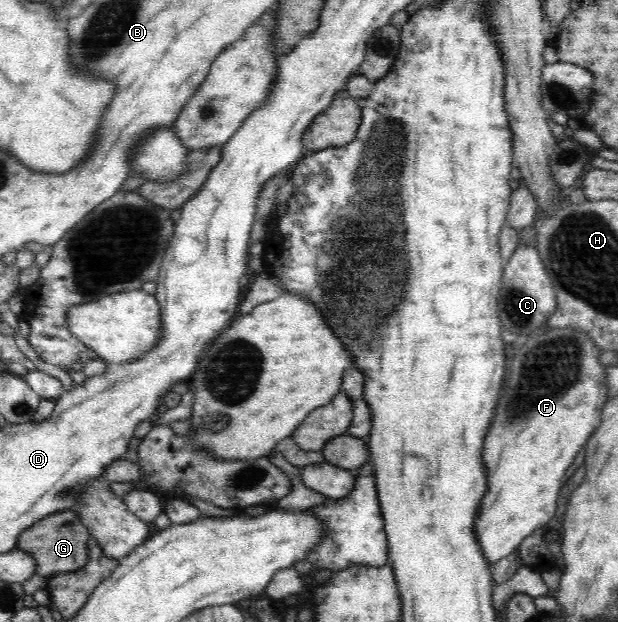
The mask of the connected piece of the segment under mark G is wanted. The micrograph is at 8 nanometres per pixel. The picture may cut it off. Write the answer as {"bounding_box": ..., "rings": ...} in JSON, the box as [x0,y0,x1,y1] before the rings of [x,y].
{"bounding_box":[16,510,91,579],"rings":[[[59,510],[40,518],[40,521],[26,528],[17,539],[16,548],[31,553],[38,565],[36,573],[49,579],[56,574],[81,568],[88,561],[88,539],[90,538],[91,533],[80,521],[75,510]]]}

